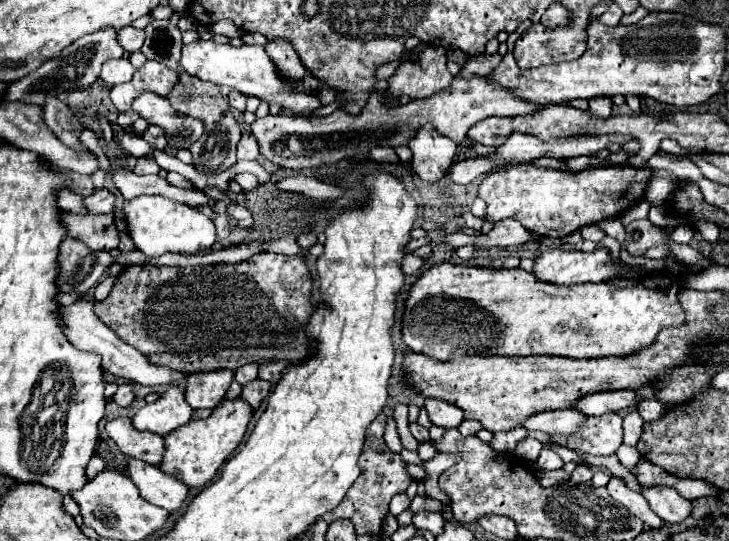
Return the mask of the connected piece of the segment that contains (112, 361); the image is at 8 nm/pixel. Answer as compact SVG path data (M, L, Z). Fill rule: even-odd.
M77 298L73 304L69 306L59 306L59 318L61 318L61 324L65 324L65 334L67 334L67 340L79 348L79 350L85 350L85 352L95 352L101 356L101 366L105 372L117 376L117 378L123 378L125 382L137 382L141 386L161 386L161 384L173 384L173 382L181 382L187 378L187 374L179 372L179 370L169 370L169 368L159 368L155 364L151 364L143 354L139 354L133 346L125 344L123 340L119 340L115 334L111 334L107 330L105 324L101 324L97 318L95 318L95 312L93 312L93 302L87 300L87 298Z

